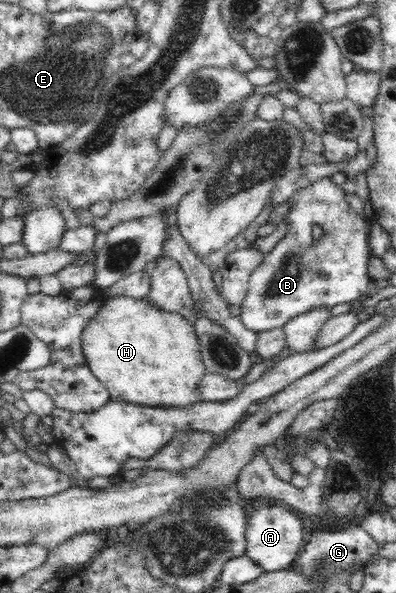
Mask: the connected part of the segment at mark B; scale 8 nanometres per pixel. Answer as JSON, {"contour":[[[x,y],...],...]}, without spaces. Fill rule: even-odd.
{"contour":[[[331,177],[314,181],[299,189],[289,200],[295,203],[286,215],[287,232],[250,276],[247,295],[240,305],[240,318],[245,328],[256,334],[284,326],[295,315],[313,307],[335,307],[349,303],[366,293],[368,282],[367,257],[371,256],[367,233],[367,220],[356,209],[349,208],[342,187],[335,187]]]}

